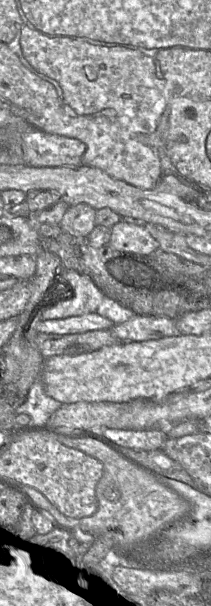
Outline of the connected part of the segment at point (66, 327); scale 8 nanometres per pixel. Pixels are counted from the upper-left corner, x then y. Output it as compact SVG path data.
M89 313L64 319L41 320L37 325L37 332L44 334L78 334L93 330L111 330L114 322L99 315Z

